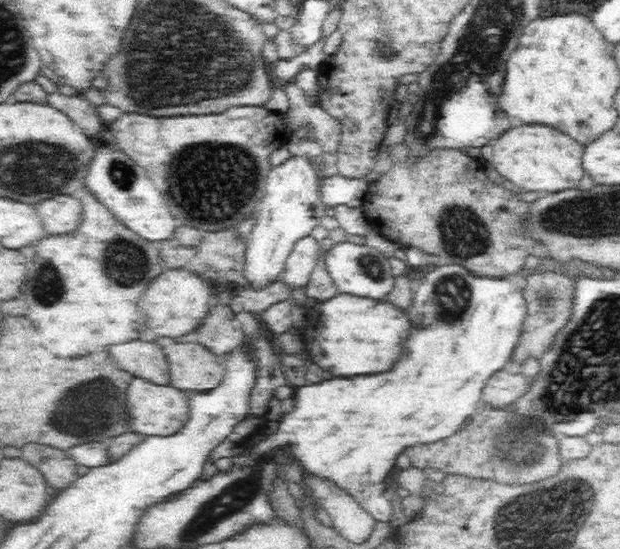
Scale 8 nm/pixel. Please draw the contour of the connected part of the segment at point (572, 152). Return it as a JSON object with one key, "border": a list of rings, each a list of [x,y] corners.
{"border":[[[514,123],[497,139],[491,141],[491,165],[505,179],[521,187],[522,191],[541,194],[560,192],[577,187],[583,177],[581,153],[583,145],[567,137],[560,129],[544,123]]]}

